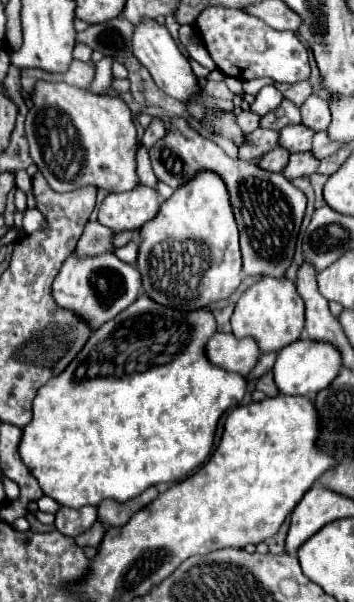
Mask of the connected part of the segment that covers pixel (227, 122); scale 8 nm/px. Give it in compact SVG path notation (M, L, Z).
M218 110L210 112L206 118L214 118L214 124L216 124L216 132L228 140L232 140L236 146L240 146L244 142L244 136L240 134L240 128L236 126L236 120L234 120L234 114L230 112L224 112L220 116L216 116Z

